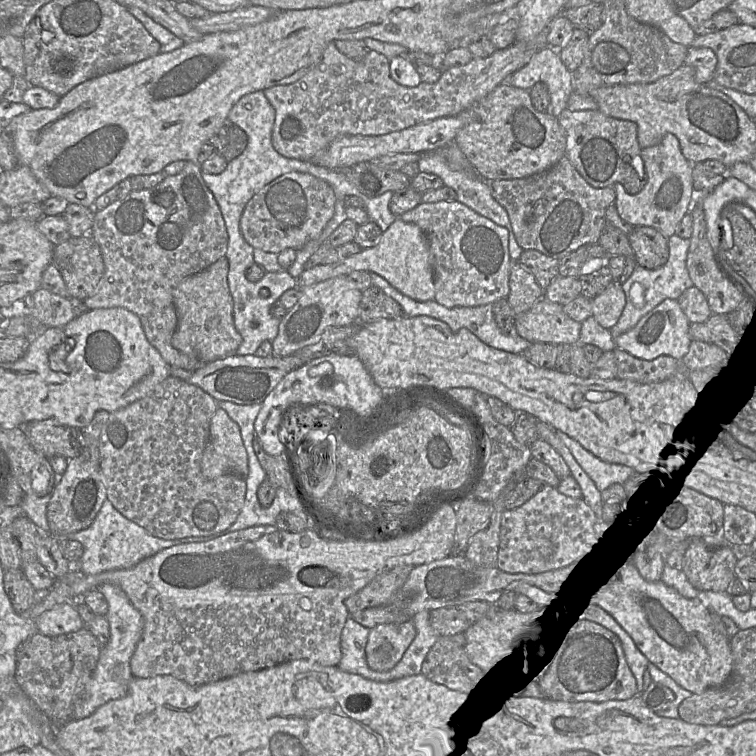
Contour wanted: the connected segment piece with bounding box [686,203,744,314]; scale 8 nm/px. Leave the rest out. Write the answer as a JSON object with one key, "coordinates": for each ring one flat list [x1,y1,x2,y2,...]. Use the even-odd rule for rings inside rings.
{"coordinates":[[694,203,690,209,693,220,693,232,686,258,686,267,693,285,706,297,712,314,729,314,744,300,741,292,729,282,719,270,714,252,707,239,704,211,699,203]]}

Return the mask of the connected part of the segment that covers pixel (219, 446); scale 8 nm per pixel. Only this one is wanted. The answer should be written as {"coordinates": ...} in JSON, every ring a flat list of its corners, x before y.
{"coordinates":[[220,407,210,422,210,439,202,455,201,473,208,480,228,473,246,479,249,473,240,427]]}

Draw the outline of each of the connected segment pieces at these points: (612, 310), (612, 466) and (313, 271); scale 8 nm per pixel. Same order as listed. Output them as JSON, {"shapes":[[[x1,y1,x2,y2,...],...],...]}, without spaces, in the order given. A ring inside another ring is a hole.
{"shapes":[[[613,283,592,299,592,316,603,328,610,330,619,321,625,304,621,284]],[[556,430,556,433,569,448,579,465,594,481,600,492,616,481,624,481,626,484,626,478,632,470,630,466,604,461,586,450,578,441,564,432]],[[400,218,383,232,376,246,362,249,360,253,342,258,337,263,305,269,298,278,298,287,312,286,331,278,347,276,353,271,376,273,402,294,416,301,425,302,435,299,433,257,428,240,419,226,404,222]]]}

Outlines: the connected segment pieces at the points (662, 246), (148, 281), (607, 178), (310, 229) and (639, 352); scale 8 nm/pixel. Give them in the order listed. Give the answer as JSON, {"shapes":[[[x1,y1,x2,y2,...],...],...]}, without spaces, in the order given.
{"shapes":[[[636,226,629,235,634,259,638,266,655,270,664,266,669,257,668,238,648,226]],[[187,161,181,172,166,176,155,187,133,190,125,198,94,212,90,235,101,249,105,271,94,294,83,300,88,310,125,308,139,317,146,338,169,365,190,371,202,366,204,363,197,357,190,357,171,344,178,324,173,303,175,287,187,277,201,272,224,257,229,243,221,211,202,179,200,165,196,161]],[[568,108,557,119,566,137,566,157,591,186,605,188,620,183,630,195,636,195,643,189,647,176,637,138,637,125,634,122,610,117,599,110,571,111]],[[289,172,265,185,246,204,240,218,241,234,254,249,276,254,286,249,298,250,321,235,334,215,335,203,334,190,326,181,308,173]],[[666,299,643,316,630,331,615,339,616,348,636,358,653,360,668,355,681,360,688,352,692,339,689,334,691,323,675,299]]]}

